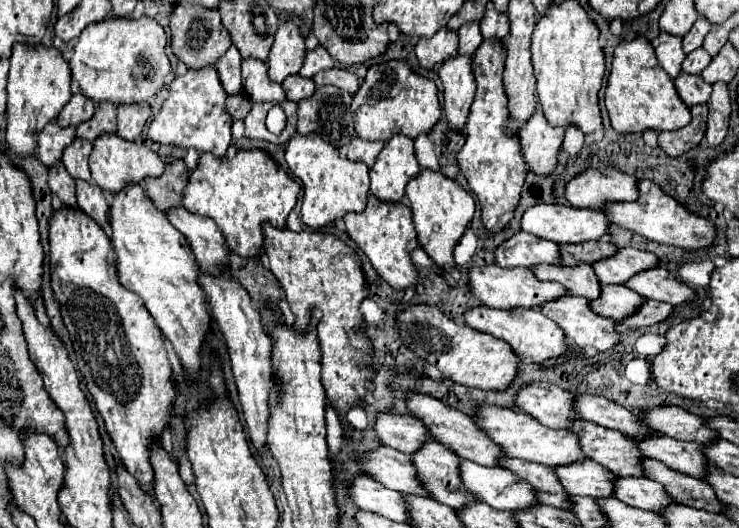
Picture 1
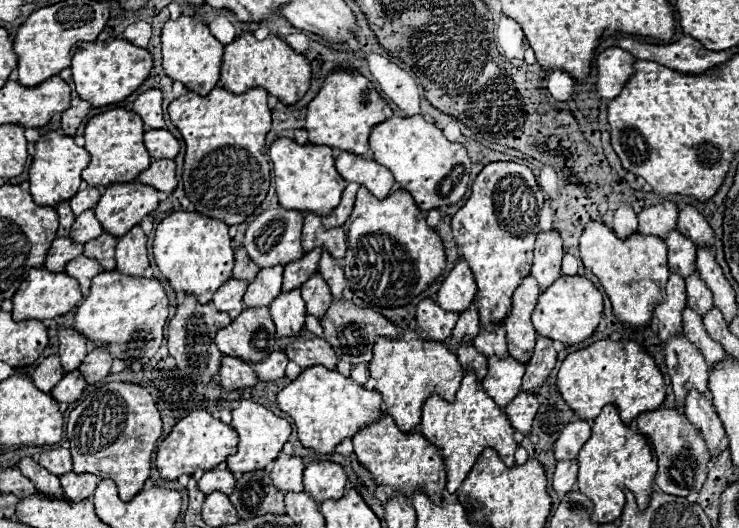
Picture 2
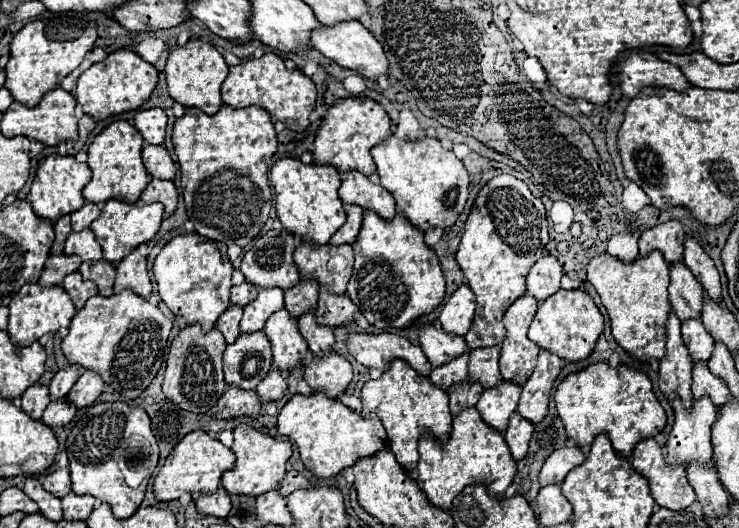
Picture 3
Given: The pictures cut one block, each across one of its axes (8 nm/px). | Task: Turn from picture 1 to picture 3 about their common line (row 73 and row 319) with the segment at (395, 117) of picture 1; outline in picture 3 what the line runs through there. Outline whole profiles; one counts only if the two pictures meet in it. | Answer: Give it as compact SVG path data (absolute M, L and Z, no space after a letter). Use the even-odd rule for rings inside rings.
M364 210L362 228L354 240L354 270L348 294L366 320L378 328L408 328L418 316L434 312L446 290L446 280L434 250L424 244L424 234L402 214L392 220Z

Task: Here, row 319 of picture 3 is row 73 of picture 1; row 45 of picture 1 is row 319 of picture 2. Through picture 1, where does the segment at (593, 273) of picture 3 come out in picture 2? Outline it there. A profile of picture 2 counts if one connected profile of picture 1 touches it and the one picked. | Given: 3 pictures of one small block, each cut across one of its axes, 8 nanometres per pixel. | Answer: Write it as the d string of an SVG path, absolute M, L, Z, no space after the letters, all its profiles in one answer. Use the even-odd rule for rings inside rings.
M598 220L588 222L580 234L580 258L584 266L600 278L618 320L636 328L642 328L652 320L654 304L658 304L658 300L664 296L664 286L670 276L666 254L668 248L662 238L634 232L620 240L608 226Z

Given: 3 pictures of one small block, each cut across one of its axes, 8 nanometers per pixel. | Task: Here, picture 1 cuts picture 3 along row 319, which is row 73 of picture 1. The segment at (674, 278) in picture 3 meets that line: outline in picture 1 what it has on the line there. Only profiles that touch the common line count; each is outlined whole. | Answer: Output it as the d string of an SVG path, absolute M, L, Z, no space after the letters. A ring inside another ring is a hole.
M680 72L678 78L674 80L674 84L686 106L706 104L710 98L710 92L712 92L712 84L706 84L702 80L702 76L698 76L698 74Z

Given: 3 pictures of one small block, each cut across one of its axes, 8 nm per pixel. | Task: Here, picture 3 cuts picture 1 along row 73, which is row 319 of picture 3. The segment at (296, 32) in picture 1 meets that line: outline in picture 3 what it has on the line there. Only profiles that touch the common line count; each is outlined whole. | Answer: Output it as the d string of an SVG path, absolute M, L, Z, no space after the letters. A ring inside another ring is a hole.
M286 310L274 312L266 326L264 326L266 336L270 338L272 344L272 356L274 356L274 366L288 376L288 370L294 366L302 366L304 352L308 350L308 344L304 336L298 332L298 322L296 318Z

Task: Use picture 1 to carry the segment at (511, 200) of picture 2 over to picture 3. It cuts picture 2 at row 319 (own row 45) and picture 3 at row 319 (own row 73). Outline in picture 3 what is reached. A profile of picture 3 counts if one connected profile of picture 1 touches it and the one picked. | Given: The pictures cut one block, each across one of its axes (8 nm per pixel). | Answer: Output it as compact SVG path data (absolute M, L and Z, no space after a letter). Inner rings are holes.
M500 174L478 192L456 250L456 262L476 296L474 322L464 336L470 348L502 344L504 312L526 292L526 276L532 264L544 256L546 242L546 208L530 192L526 182L510 174Z

